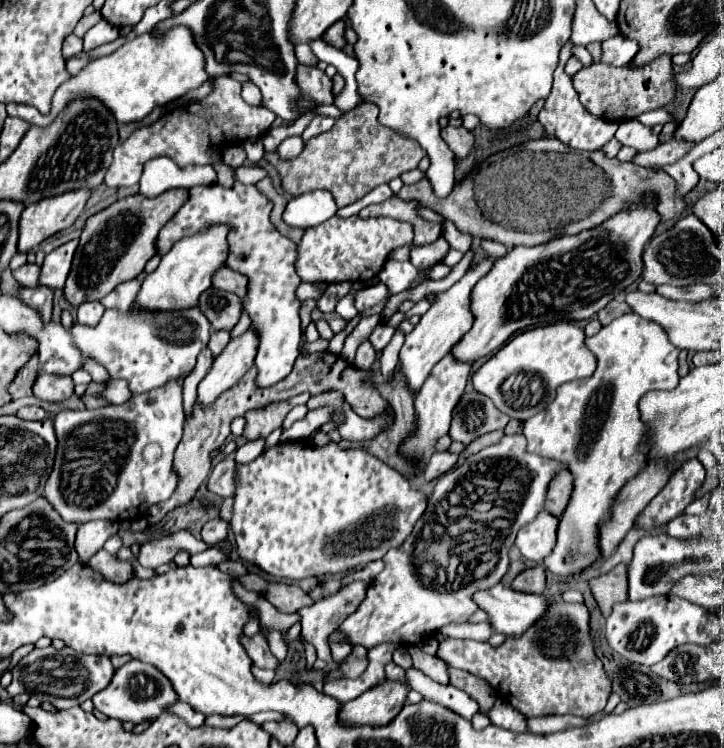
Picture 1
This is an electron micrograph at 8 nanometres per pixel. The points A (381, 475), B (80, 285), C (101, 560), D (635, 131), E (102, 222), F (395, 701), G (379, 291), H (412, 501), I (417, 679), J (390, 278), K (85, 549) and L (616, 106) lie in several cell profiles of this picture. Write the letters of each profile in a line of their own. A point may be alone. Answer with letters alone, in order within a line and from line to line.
A H
B E
C
D
F
G
I
J
K
L

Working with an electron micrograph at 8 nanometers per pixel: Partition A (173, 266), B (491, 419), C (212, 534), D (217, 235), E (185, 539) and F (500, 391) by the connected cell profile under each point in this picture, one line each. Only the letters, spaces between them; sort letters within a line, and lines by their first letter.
A D
B
C
E
F

